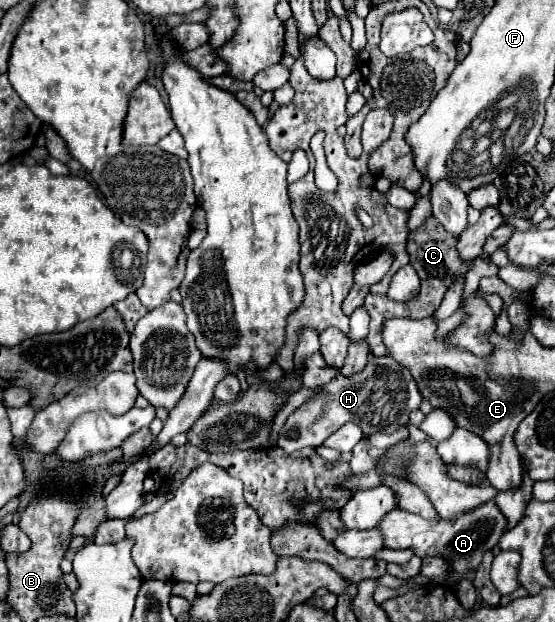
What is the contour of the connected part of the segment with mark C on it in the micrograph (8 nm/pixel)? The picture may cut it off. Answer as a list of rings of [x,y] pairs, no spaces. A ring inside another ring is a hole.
[[[430,215],[418,229],[410,231],[408,235],[408,241],[406,241],[406,251],[410,255],[410,265],[418,271],[420,279],[422,279],[422,289],[420,293],[410,301],[410,303],[388,303],[386,295],[368,295],[366,297],[366,303],[364,307],[368,309],[370,313],[370,333],[368,333],[368,345],[370,345],[370,351],[372,355],[380,357],[380,355],[386,355],[384,351],[384,343],[380,339],[380,323],[388,317],[388,315],[400,315],[400,317],[410,317],[410,319],[424,319],[424,317],[430,317],[442,303],[442,297],[444,293],[448,291],[448,287],[452,285],[452,281],[458,277],[458,275],[464,275],[468,271],[468,267],[472,263],[466,263],[458,257],[458,251],[456,251],[456,241],[458,239],[452,239],[452,235],[448,235],[440,223]]]

